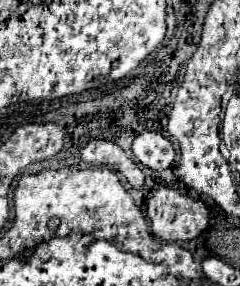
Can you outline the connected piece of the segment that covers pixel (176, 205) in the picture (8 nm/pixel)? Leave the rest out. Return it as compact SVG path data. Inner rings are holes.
M160 187L148 199L150 229L162 241L190 241L208 227L208 209L202 201L186 197L170 187Z

